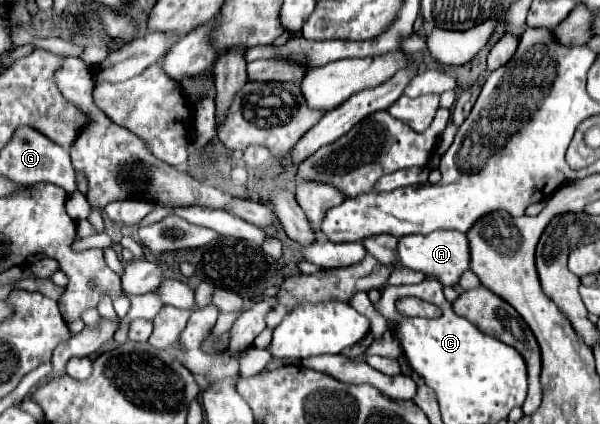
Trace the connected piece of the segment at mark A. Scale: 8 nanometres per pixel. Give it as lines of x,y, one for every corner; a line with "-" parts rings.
436,230
426,236
404,236
398,240
398,260
412,270
422,270
426,276
438,276
444,286
456,286
460,276
470,268
468,238
456,230

